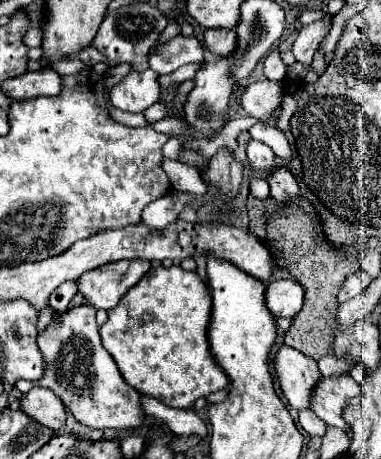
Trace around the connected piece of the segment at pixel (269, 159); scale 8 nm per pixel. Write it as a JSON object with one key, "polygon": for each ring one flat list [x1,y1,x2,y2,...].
{"polygon":[[249,141,247,145,247,159,257,173,273,173,277,169,277,155,271,151,269,145,259,141]]}

